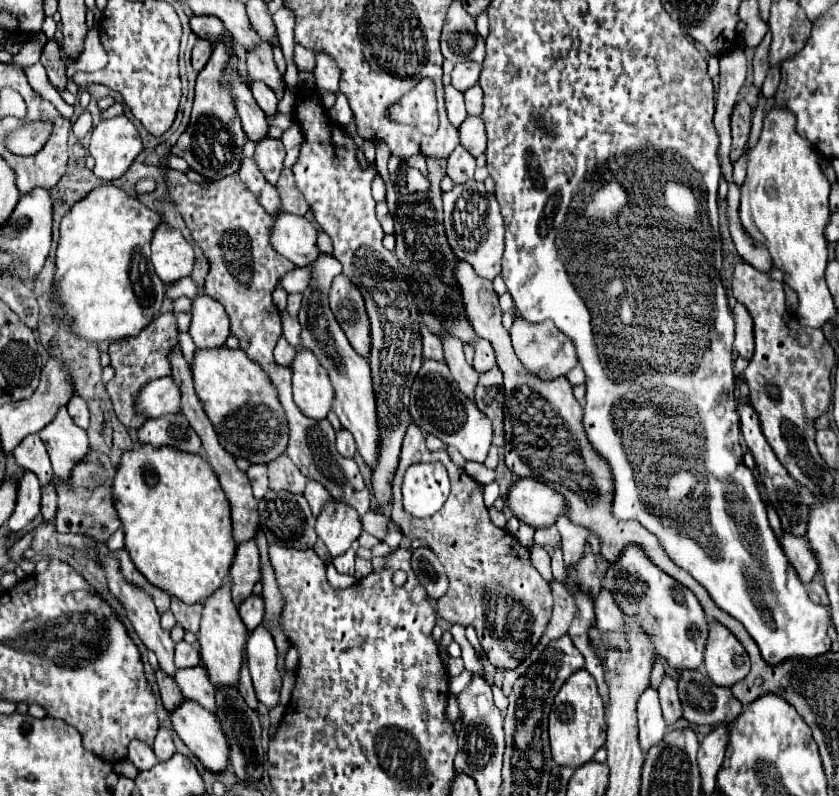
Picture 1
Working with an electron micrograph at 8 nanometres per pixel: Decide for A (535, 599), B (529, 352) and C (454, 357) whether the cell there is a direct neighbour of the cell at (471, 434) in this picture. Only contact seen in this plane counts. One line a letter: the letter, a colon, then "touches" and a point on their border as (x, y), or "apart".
A: touches (418, 426)
B: apart
C: touches (455, 380)

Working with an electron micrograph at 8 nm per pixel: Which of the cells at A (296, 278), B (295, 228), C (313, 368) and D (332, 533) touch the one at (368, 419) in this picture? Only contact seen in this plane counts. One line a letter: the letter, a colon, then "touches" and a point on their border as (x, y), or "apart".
A: touches (310, 280)
B: touches (315, 260)
C: touches (325, 370)
D: apart

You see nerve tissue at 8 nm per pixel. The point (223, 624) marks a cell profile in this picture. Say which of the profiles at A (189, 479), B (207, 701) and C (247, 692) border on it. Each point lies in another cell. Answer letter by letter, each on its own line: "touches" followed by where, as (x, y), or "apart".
A: touches (213, 591)
B: touches (207, 676)
C: touches (240, 672)

